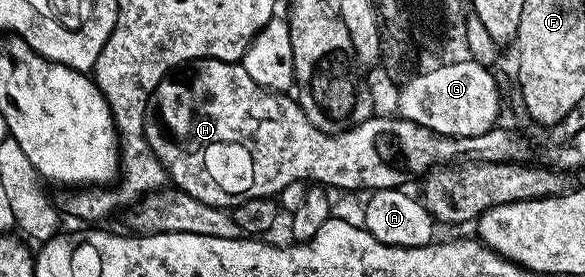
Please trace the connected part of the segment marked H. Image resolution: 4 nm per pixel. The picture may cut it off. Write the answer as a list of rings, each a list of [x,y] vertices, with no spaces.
[[[198,59],[188,69],[182,70],[178,79],[174,77],[166,77],[162,83],[153,91],[153,95],[149,99],[149,108],[145,114],[145,140],[150,149],[155,153],[155,157],[159,159],[165,170],[168,182],[176,190],[187,193],[191,197],[195,197],[199,201],[203,201],[212,207],[220,207],[222,209],[232,209],[238,203],[243,203],[251,198],[267,198],[277,197],[283,189],[287,189],[287,185],[292,183],[300,183],[308,180],[310,175],[312,182],[317,185],[324,185],[326,188],[333,189],[338,187],[341,191],[365,191],[364,193],[372,193],[375,191],[391,191],[401,189],[406,186],[409,175],[418,175],[424,177],[430,171],[438,167],[447,167],[450,165],[460,165],[462,163],[523,163],[528,164],[529,159],[533,155],[533,143],[525,135],[520,135],[517,131],[512,131],[509,127],[498,125],[492,127],[487,133],[479,133],[471,137],[455,137],[453,135],[437,135],[431,129],[427,129],[423,125],[415,125],[415,121],[407,121],[400,117],[394,117],[392,114],[381,115],[374,114],[372,119],[363,120],[361,124],[355,124],[354,127],[348,128],[337,134],[329,134],[321,132],[308,120],[307,113],[303,113],[301,104],[296,98],[289,93],[278,93],[276,91],[267,91],[255,81],[251,81],[247,69],[241,67],[240,62],[229,63],[226,59]]]

